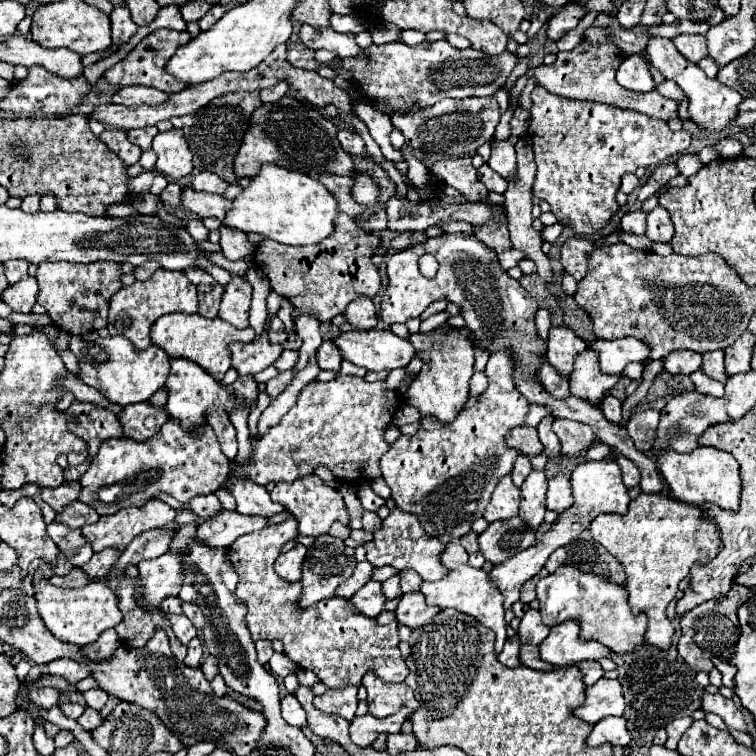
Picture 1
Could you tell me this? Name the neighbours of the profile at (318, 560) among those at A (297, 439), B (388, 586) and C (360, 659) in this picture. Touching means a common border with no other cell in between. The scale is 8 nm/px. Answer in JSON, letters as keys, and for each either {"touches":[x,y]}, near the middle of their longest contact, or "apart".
{"A":"apart","B":"apart","C":{"touches":[314,602]}}

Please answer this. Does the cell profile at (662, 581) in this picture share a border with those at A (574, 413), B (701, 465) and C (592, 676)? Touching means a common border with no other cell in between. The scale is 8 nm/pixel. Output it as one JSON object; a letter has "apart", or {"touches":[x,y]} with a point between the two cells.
{"A":{"touches":[652,492]},"B":{"touches":[683,502]},"C":"apart"}

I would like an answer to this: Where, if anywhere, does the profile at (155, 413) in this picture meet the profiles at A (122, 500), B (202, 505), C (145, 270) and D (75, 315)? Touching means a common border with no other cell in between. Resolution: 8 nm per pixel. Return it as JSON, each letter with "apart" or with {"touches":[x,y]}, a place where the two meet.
{"A":{"touches":[152,436]},"B":"apart","C":"apart","D":"apart"}

